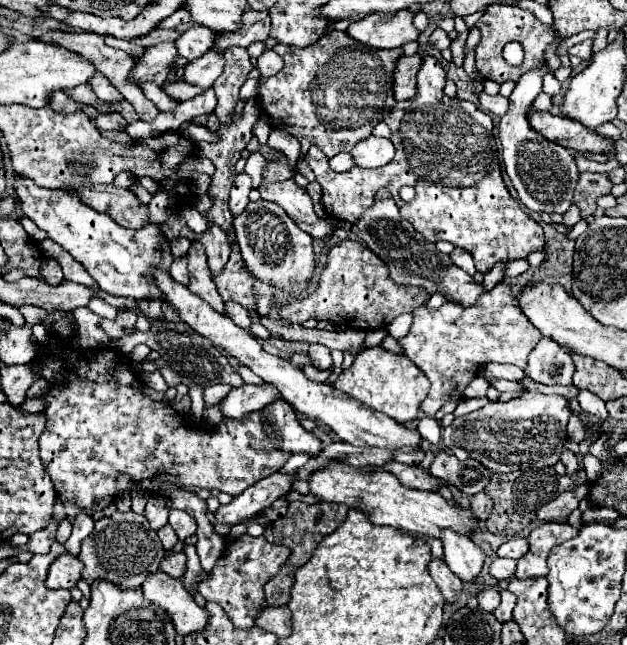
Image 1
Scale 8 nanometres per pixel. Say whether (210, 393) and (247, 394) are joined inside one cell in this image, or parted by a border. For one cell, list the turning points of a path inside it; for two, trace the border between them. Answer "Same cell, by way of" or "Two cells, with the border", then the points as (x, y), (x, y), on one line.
Two cells, with the border (219, 406), (221, 401), (226, 397), (226, 395), (228, 395), (228, 393), (230, 393), (230, 391), (232, 391), (233, 388)

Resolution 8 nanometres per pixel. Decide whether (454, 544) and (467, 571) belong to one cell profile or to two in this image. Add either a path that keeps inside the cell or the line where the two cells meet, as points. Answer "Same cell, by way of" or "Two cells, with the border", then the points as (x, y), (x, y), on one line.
Same cell, by way of (459, 558)

